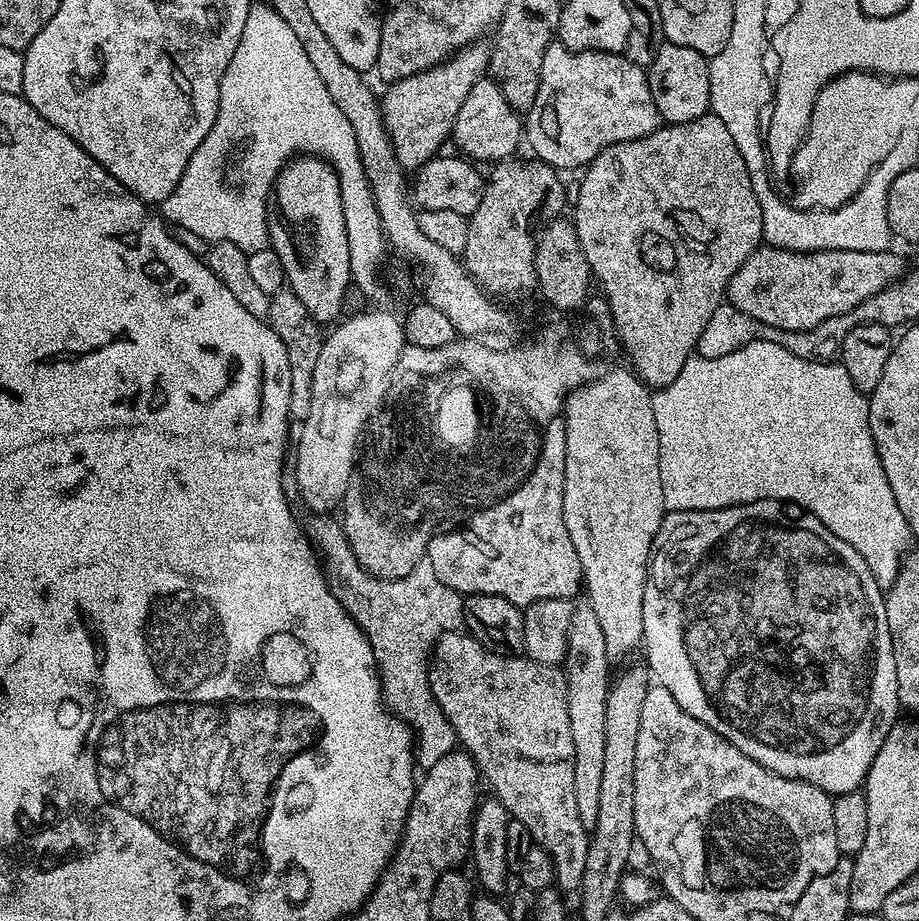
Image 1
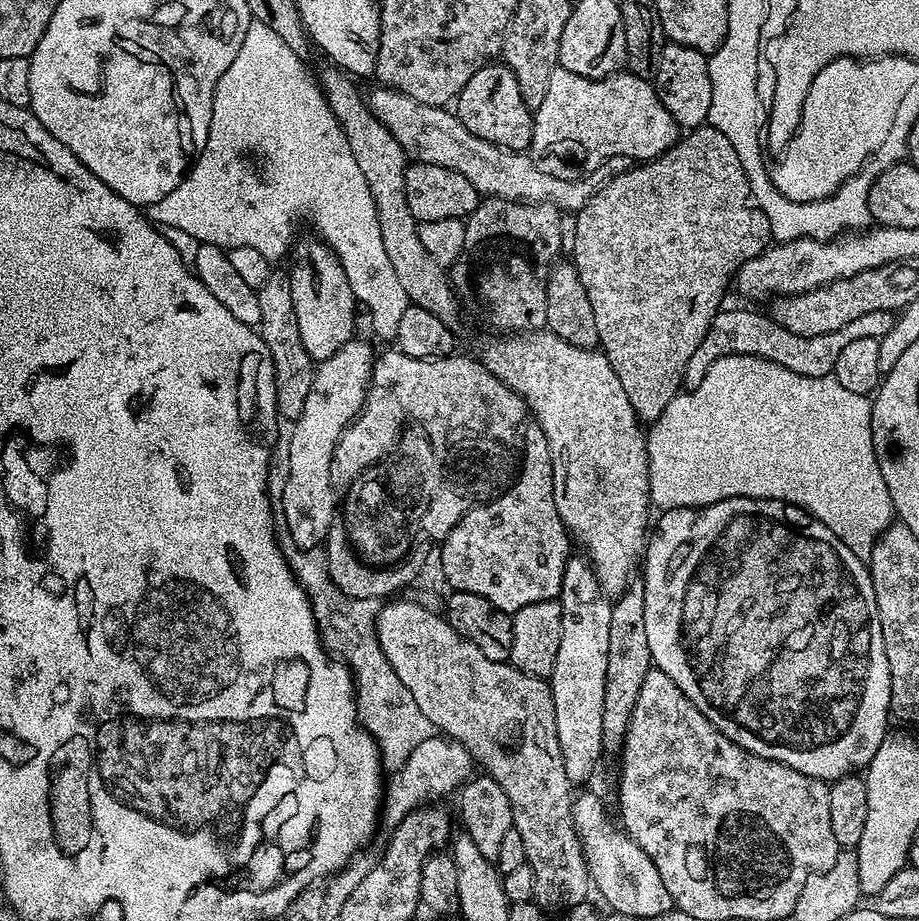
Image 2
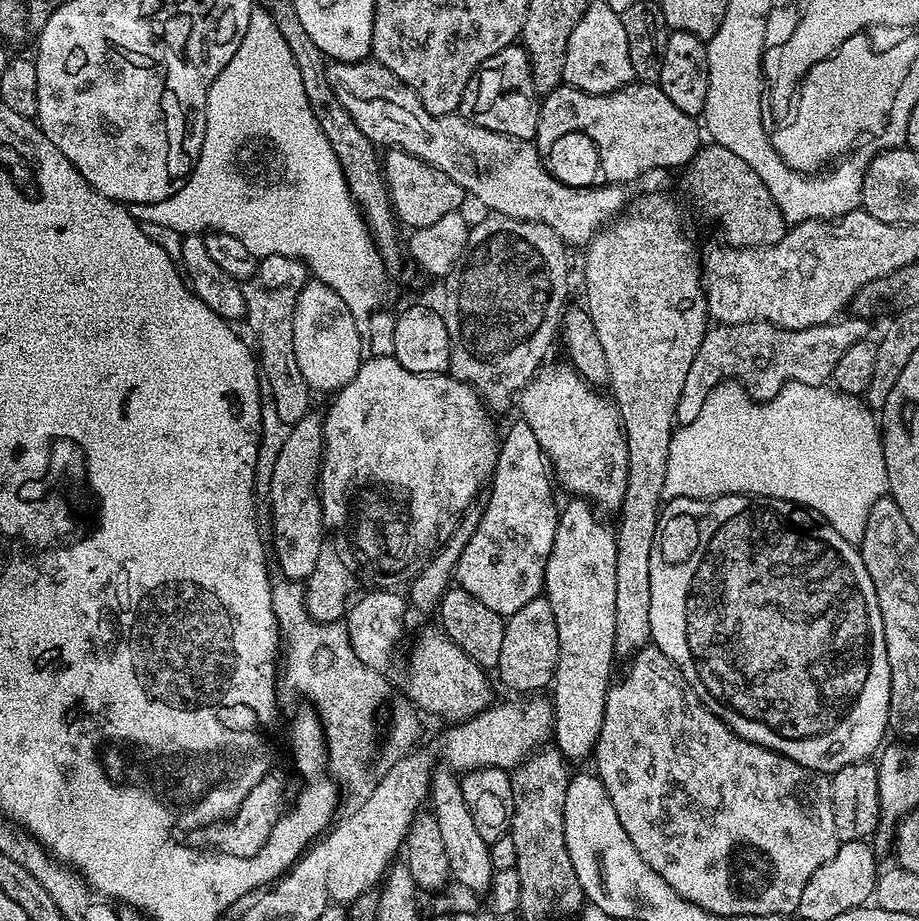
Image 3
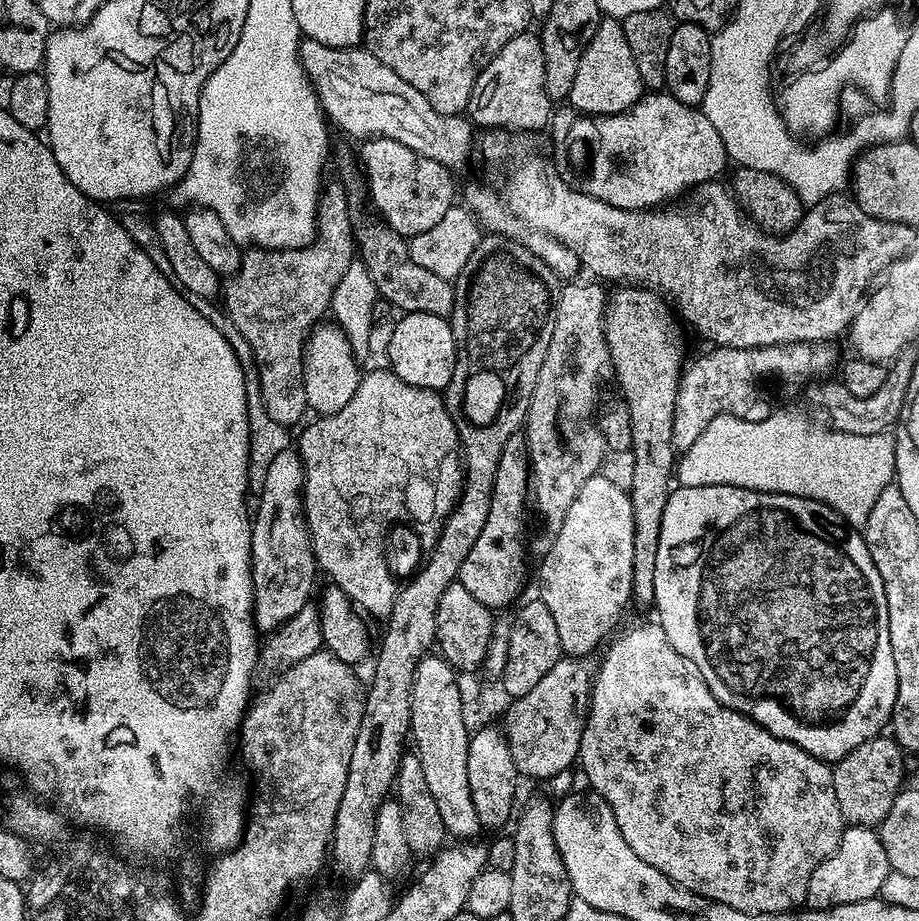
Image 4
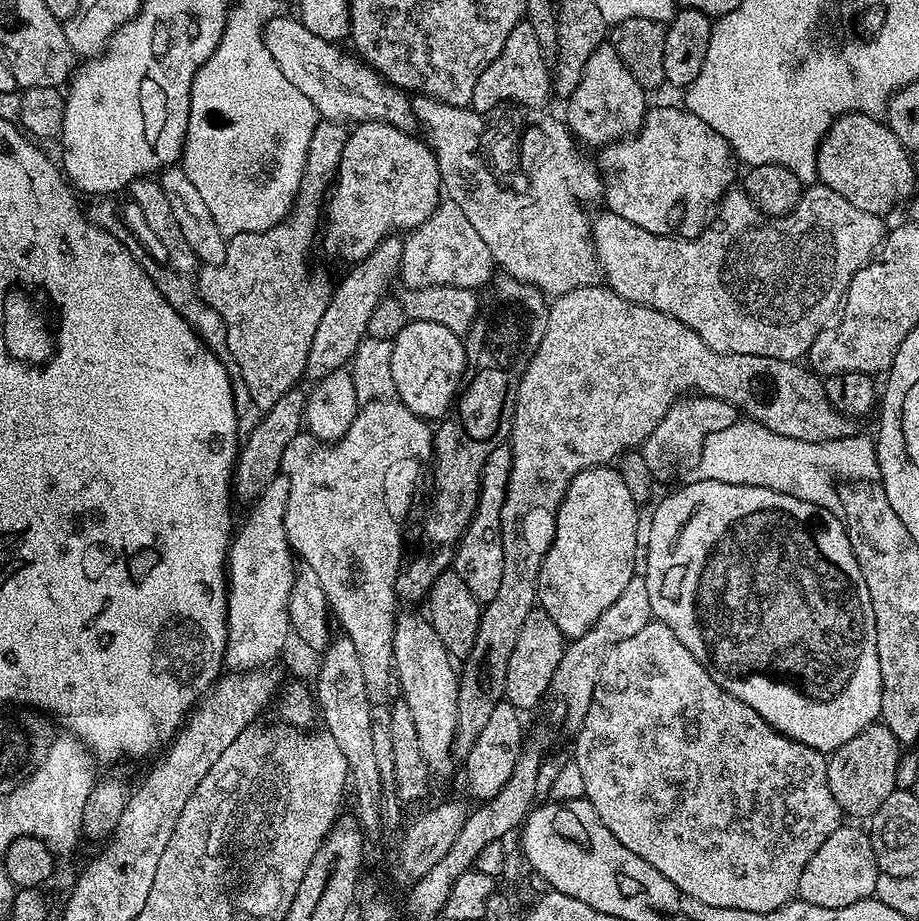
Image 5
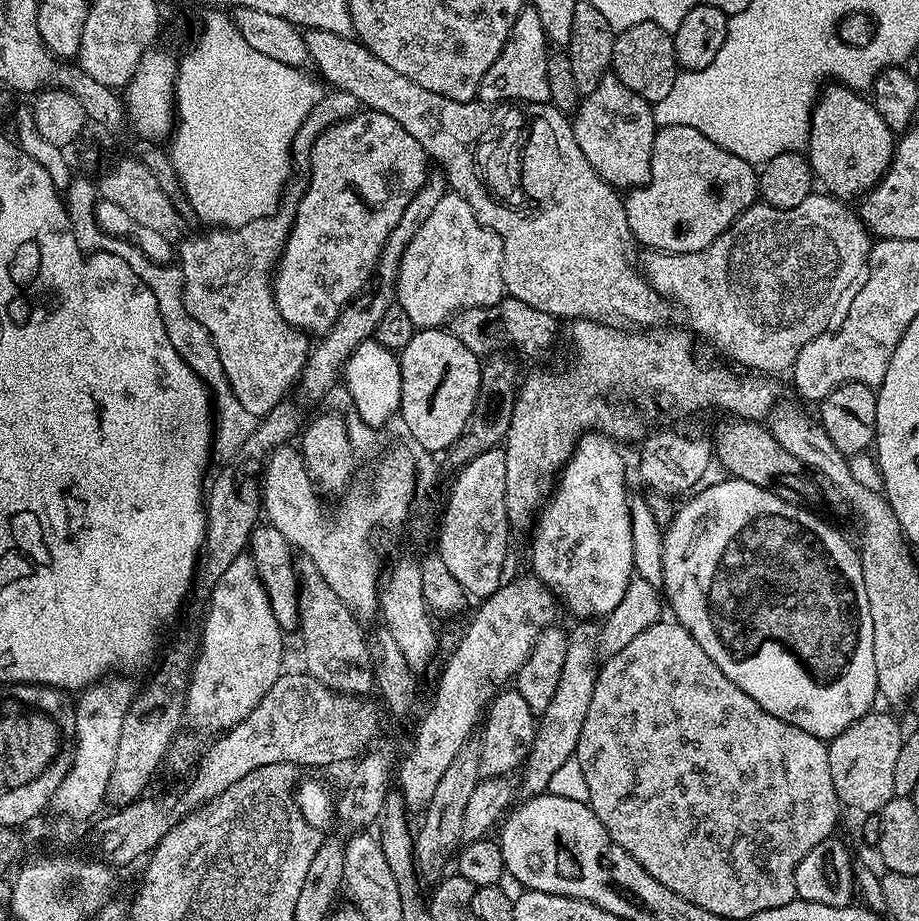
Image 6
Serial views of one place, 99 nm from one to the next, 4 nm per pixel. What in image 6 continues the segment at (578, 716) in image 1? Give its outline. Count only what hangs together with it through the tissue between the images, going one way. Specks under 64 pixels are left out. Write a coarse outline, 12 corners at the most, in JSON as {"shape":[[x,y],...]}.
{"shape":[[585,432],[530,532],[531,571],[576,618],[634,575],[617,441]]}

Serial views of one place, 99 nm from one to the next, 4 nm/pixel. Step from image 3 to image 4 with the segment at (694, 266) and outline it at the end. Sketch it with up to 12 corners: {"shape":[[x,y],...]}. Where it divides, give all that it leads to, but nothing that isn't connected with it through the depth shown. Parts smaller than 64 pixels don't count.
{"shape":[[620,286],[602,317],[632,447],[631,599],[654,598],[682,371],[673,309]]}

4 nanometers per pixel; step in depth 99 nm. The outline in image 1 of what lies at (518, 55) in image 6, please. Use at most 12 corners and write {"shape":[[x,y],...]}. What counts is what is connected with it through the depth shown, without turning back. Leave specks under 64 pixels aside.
{"shape":[[491,78],[466,94],[450,137],[473,161],[503,162],[522,116]]}

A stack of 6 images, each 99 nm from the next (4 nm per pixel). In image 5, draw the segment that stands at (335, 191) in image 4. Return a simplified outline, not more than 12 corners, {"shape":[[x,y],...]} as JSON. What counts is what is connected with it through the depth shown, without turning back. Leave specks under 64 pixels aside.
{"shape":[[321,119],[288,217],[194,280],[254,405],[305,379],[333,281],[308,280],[349,129]]}

